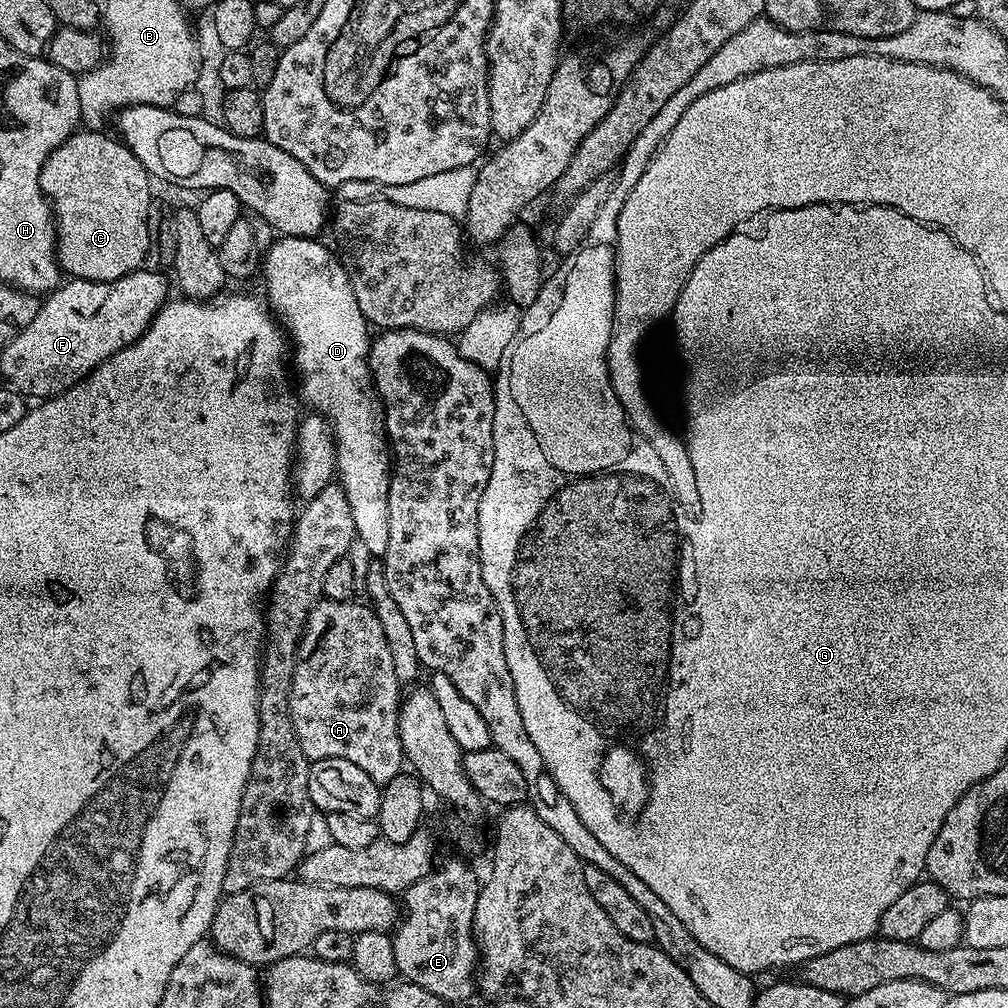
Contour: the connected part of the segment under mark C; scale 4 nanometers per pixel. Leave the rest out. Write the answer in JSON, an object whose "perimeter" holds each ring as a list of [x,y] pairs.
{"perimeter":[[[100,130],[73,132],[70,138],[66,138],[66,142],[62,142],[49,154],[40,171],[40,190],[52,205],[53,217],[58,221],[60,267],[69,277],[77,280],[117,280],[136,269],[143,269],[150,246],[147,210],[154,201],[153,181],[142,162],[134,158],[126,145],[104,134]]]}

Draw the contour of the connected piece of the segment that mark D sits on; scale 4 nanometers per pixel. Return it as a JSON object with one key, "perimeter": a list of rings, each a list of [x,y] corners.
{"perimeter":[[[284,236],[281,241],[269,248],[267,245],[263,253],[263,295],[287,339],[296,343],[301,398],[314,411],[321,412],[316,414],[330,425],[336,458],[334,472],[346,494],[356,535],[367,545],[372,557],[382,558],[386,546],[390,546],[390,445],[386,439],[383,403],[370,387],[370,324],[358,308],[350,278],[331,247],[298,236]]]}

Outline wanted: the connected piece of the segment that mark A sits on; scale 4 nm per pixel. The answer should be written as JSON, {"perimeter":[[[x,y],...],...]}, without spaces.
{"perimeter":[[[317,600],[308,612],[300,646],[296,649],[297,662],[288,687],[288,713],[298,746],[309,761],[326,758],[346,758],[374,778],[378,785],[389,784],[401,775],[400,764],[405,763],[402,742],[398,734],[398,718],[402,703],[402,683],[395,674],[394,660],[383,634],[382,623],[367,603],[351,600]]]}

